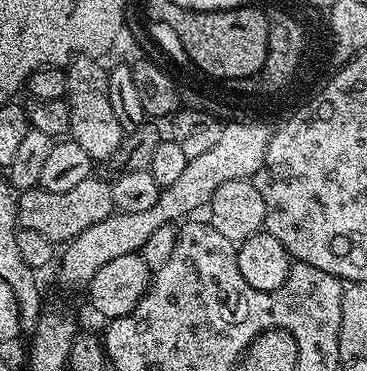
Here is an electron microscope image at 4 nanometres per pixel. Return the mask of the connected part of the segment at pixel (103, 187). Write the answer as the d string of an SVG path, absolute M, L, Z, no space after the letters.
M97 177L79 181L73 189L64 193L48 193L48 189L39 185L21 192L17 201L19 228L33 229L56 245L69 243L77 235L84 233L84 229L96 225L96 221L104 221L104 217L115 214L110 183Z

